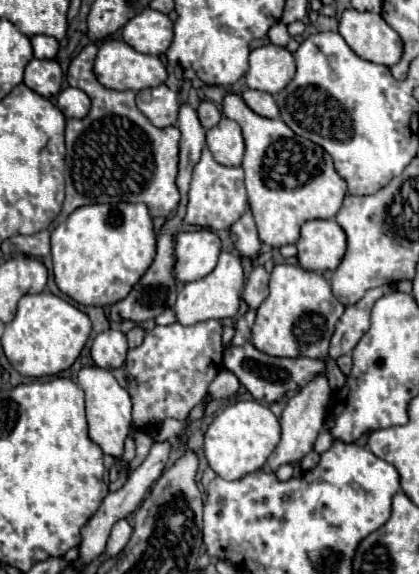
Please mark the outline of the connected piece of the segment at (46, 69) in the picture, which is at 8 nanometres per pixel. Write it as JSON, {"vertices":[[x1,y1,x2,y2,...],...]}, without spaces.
{"vertices":[[32,59,24,71,24,83,36,93,52,97,60,91,62,69,54,59]]}

